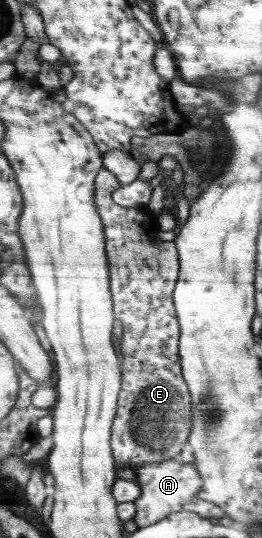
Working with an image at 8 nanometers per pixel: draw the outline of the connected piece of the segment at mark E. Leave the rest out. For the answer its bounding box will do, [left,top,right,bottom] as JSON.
[95,168,192,468]

